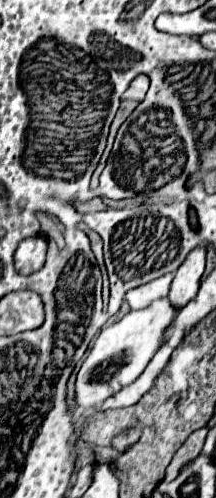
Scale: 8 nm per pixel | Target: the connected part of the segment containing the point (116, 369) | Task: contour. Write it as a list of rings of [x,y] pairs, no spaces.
[[[169,299],[155,301],[147,309],[131,311],[121,321],[105,327],[99,337],[95,339],[93,347],[89,349],[77,379],[75,379],[75,405],[77,409],[91,409],[99,407],[107,397],[121,391],[125,385],[131,385],[147,367],[153,353],[159,349],[163,331],[175,317],[175,309],[171,307]]]

